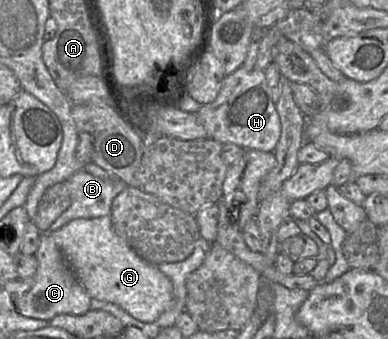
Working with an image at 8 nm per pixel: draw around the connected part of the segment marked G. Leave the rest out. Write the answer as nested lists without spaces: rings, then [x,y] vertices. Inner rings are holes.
[[[110,215],[75,219],[50,235],[91,298],[114,303],[144,323],[154,322],[173,306],[173,285],[170,279],[157,265],[142,259],[118,236]]]

